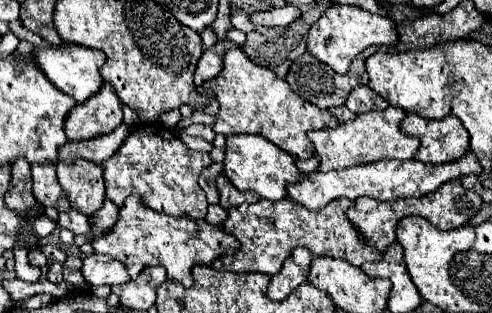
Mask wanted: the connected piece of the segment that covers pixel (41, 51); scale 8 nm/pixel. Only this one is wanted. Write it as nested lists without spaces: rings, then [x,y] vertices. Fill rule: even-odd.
[[[60,44],[60,46],[50,46],[50,48],[38,48],[34,52],[34,60],[36,64],[42,68],[42,72],[48,76],[48,80],[58,86],[64,94],[72,96],[76,102],[86,102],[90,96],[94,96],[104,80],[100,76],[100,68],[106,62],[104,52],[100,50],[88,50],[88,48],[76,48],[72,44]]]

